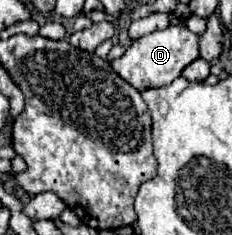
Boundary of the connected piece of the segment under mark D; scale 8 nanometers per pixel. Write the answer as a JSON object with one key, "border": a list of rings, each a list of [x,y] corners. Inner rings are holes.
{"border":[[[169,26],[165,30],[151,32],[135,40],[121,58],[111,62],[111,66],[133,88],[143,90],[143,88],[153,88],[153,86],[157,88],[171,84],[183,72],[183,68],[197,58],[199,58],[199,34],[189,32],[185,26]]]}

